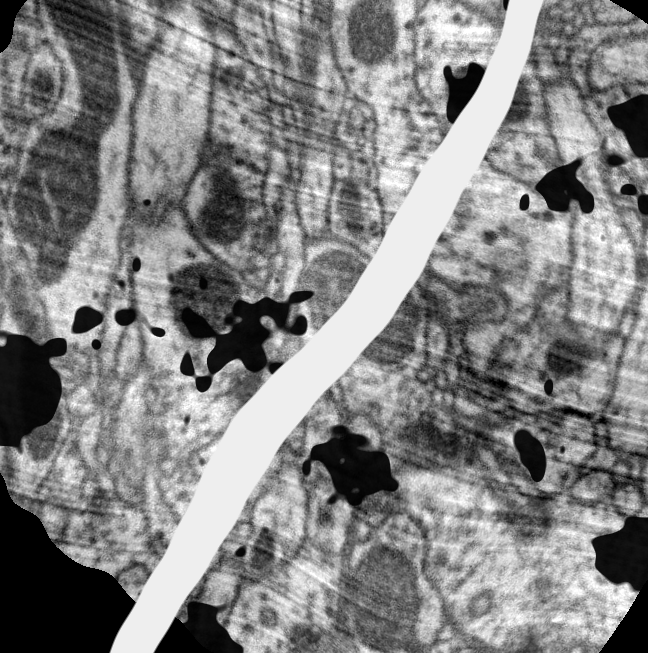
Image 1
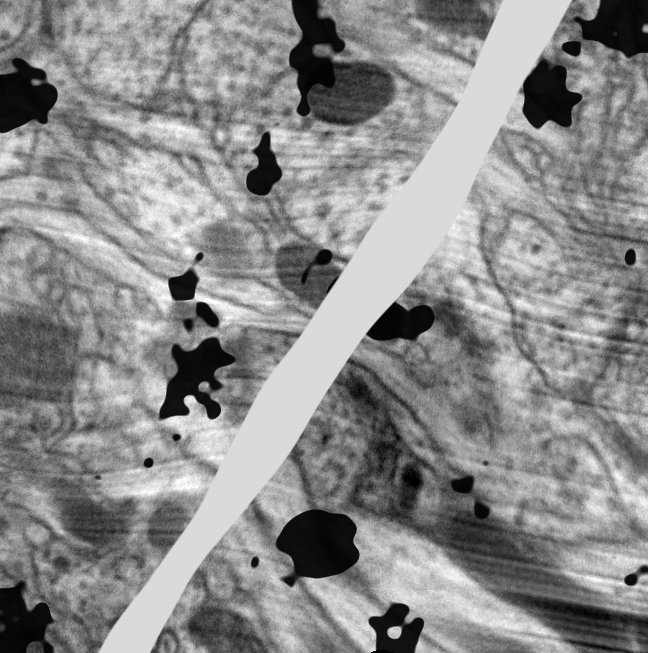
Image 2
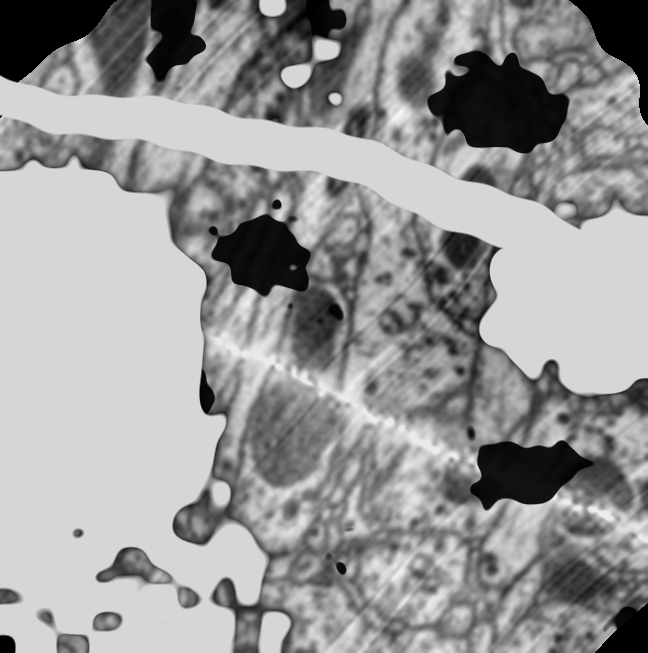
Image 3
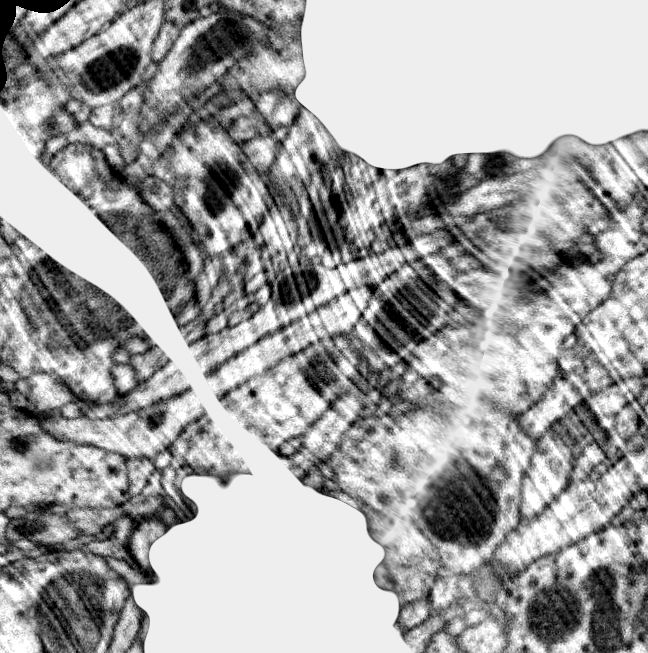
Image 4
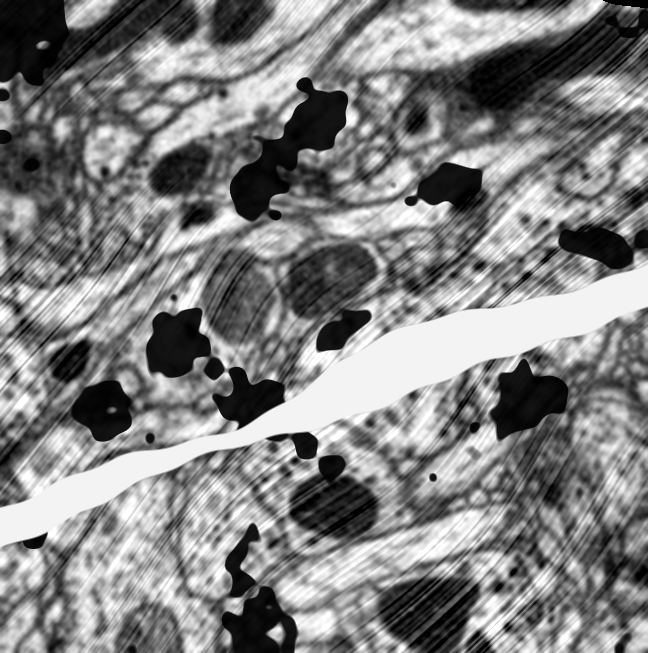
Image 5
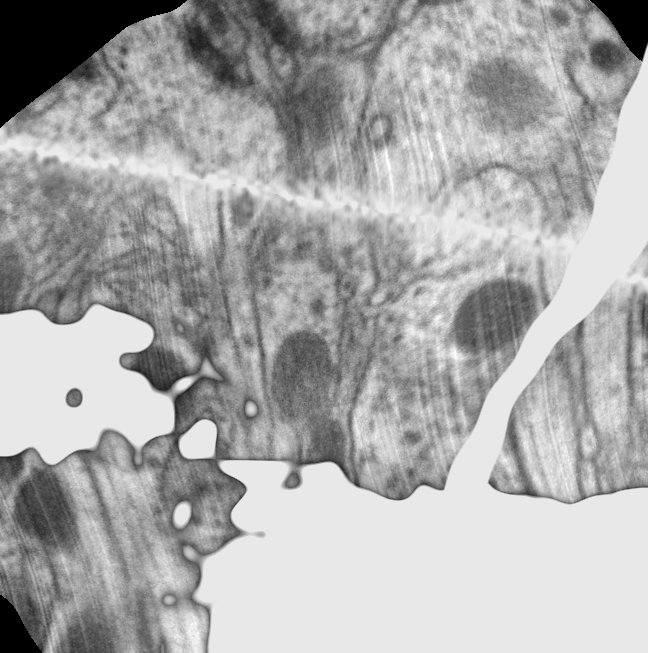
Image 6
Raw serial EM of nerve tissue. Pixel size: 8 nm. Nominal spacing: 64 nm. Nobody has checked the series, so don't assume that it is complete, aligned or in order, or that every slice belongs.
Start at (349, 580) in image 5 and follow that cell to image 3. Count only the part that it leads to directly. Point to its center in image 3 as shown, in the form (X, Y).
(511, 548)

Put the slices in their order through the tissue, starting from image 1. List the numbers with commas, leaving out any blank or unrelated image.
1, 3, 6, 5, 2, 4

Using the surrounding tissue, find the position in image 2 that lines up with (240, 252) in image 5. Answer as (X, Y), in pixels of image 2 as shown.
(237, 286)

